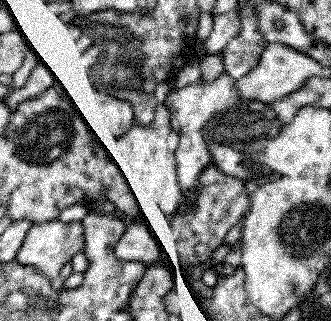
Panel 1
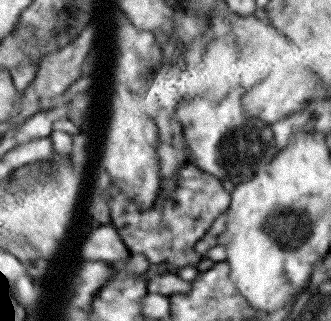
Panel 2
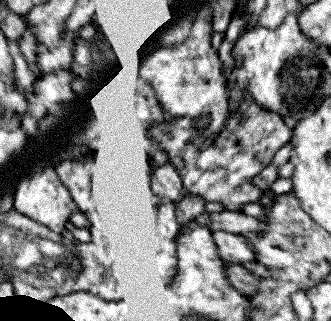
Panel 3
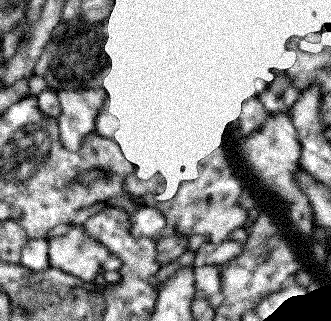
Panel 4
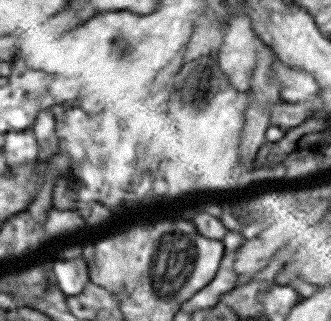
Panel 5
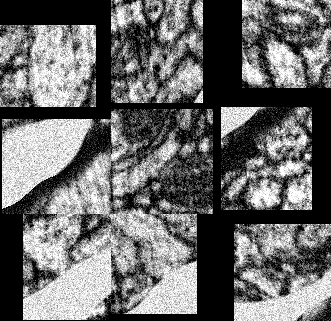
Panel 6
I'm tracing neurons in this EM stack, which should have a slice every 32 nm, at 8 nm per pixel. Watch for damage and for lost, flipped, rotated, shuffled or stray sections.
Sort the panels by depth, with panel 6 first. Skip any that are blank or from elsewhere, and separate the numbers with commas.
6, 5, 4, 3, 2, 1

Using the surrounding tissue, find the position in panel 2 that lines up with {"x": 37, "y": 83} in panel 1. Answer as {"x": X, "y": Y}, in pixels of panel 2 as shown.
{"x": 31, "y": 133}

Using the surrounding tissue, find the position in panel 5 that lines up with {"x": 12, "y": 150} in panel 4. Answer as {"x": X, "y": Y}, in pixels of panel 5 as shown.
{"x": 178, "y": 278}

